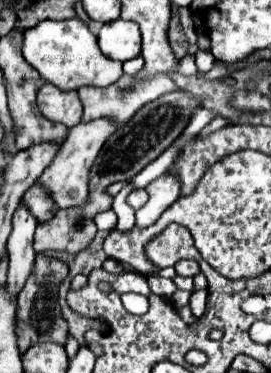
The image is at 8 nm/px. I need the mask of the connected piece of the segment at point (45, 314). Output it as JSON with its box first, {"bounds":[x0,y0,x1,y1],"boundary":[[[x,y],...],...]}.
{"bounds":[17,253,69,353],"boundary":[[[37,253],[33,271],[25,283],[25,287],[19,293],[19,311],[17,311],[17,335],[19,335],[19,349],[21,353],[27,349],[27,345],[37,343],[37,341],[61,341],[65,343],[67,339],[67,321],[61,315],[61,307],[57,303],[59,295],[59,285],[67,277],[69,267],[63,261],[57,261],[53,257]]]}

